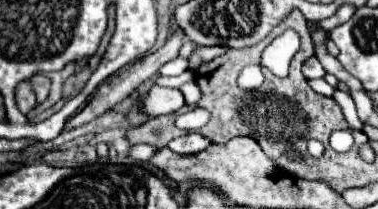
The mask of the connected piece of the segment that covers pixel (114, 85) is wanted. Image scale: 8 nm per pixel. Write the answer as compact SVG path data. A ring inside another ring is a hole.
M176 30L168 40L166 40L166 44L158 50L158 52L154 52L154 54L148 54L148 56L144 56L144 58L140 58L138 62L134 62L130 68L126 68L126 70L120 70L118 74L114 74L112 78L108 78L106 82L102 82L100 86L98 86L98 90L92 94L92 98L88 100L88 104L78 112L78 114L74 114L68 122L66 122L66 126L64 126L64 130L72 130L72 128L76 128L76 126L82 126L82 124L86 124L86 122L90 122L90 120L94 120L94 118L98 118L100 114L104 114L106 110L110 110L114 104L118 104L120 100L124 100L126 96L130 96L144 80L148 80L150 76L154 76L156 72L158 72L158 68L162 66L162 64L166 64L168 60L172 60L172 58L176 58L178 56L178 50L180 50L180 46L182 46L182 32L180 30Z

